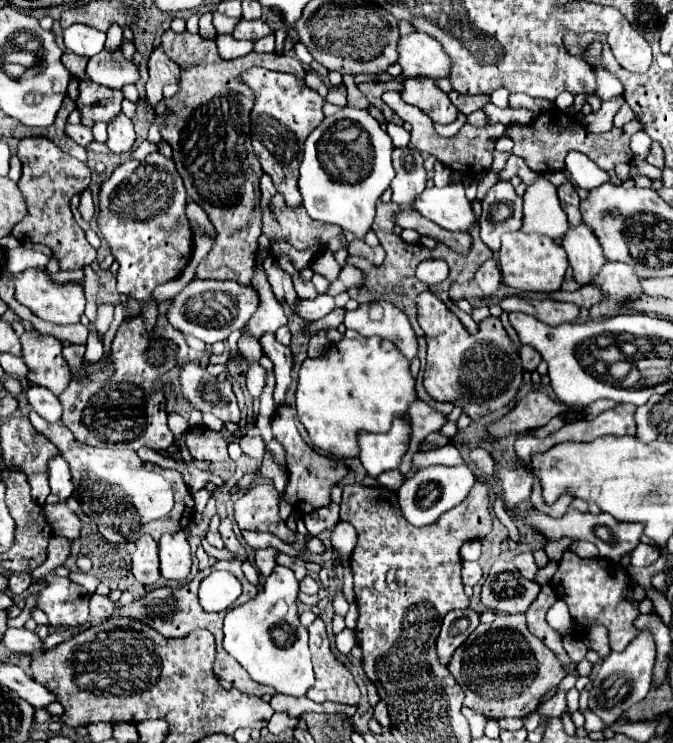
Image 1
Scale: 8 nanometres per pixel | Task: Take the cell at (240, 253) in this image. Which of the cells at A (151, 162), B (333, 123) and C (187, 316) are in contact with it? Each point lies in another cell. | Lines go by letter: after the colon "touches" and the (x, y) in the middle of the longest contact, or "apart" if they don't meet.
A: touches (181, 177)
B: apart
C: touches (223, 279)

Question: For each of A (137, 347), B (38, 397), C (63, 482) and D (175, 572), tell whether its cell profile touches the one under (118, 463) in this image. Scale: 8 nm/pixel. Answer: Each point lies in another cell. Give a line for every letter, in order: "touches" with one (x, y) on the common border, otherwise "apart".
A: touches (94, 445)
B: touches (43, 418)
C: touches (70, 472)
D: touches (172, 532)

